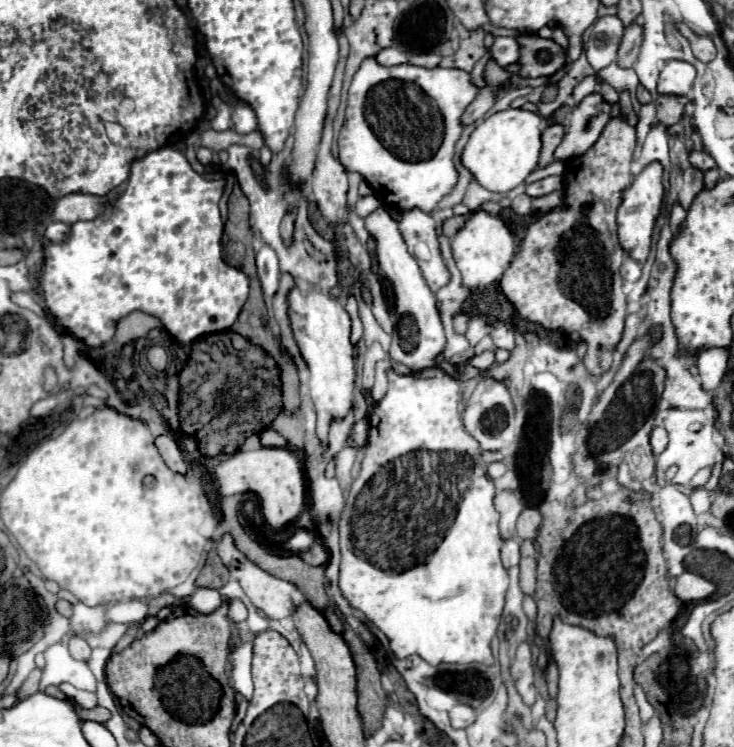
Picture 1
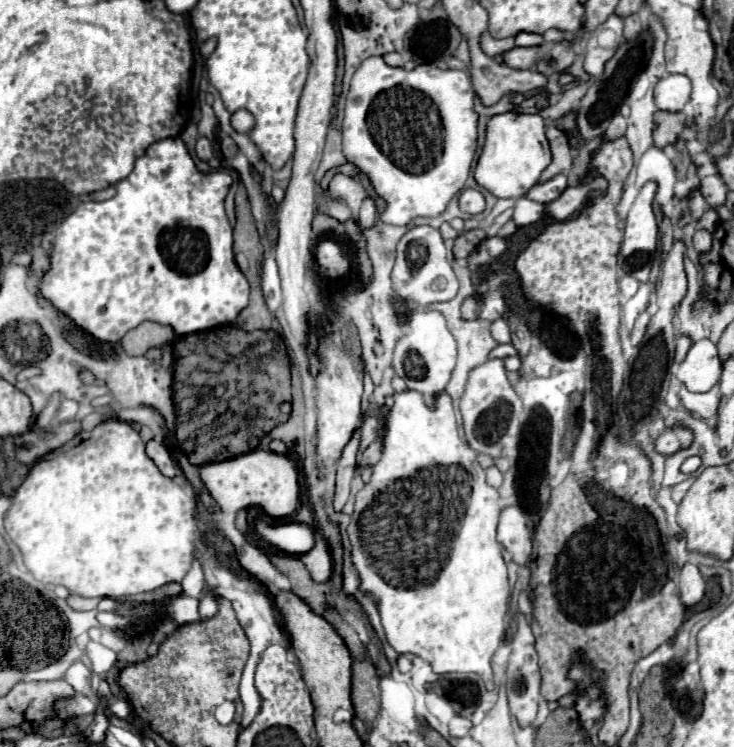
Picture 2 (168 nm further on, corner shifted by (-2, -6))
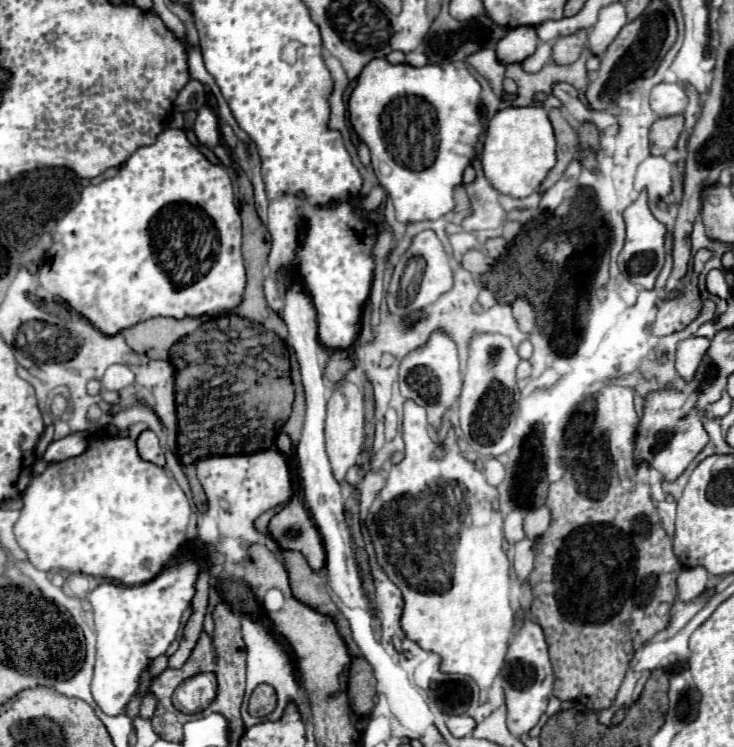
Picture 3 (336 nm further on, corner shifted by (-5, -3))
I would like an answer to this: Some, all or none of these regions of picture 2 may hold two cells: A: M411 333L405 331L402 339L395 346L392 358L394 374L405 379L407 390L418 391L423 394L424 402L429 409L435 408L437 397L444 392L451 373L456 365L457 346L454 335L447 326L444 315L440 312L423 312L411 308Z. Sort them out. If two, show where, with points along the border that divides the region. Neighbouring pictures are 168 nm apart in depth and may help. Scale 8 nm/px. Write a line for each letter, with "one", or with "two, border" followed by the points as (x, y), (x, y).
A: one

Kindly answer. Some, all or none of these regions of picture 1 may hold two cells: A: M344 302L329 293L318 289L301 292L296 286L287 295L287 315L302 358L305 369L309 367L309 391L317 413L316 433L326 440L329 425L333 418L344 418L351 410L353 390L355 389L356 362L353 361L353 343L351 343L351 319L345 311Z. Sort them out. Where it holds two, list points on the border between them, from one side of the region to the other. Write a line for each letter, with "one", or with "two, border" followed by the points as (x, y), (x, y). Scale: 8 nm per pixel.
A: one

